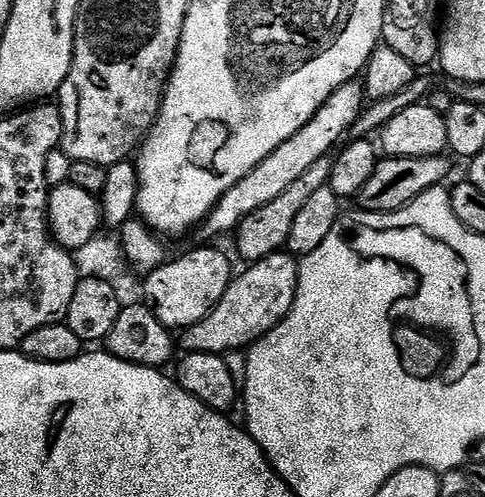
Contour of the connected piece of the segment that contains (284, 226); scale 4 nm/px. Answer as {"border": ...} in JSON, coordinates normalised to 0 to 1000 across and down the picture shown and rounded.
{"border":[[[682,312],[656,318],[656,326],[647,326],[647,334],[639,334],[639,342],[631,342],[631,350],[623,350],[623,358],[604,366],[588,386],[573,390],[565,406],[548,406],[540,423],[524,423],[524,431],[515,431],[499,445],[482,481],[487,481],[487,499],[505,521],[505,529],[528,529],[565,507],[579,505],[592,493],[600,457],[606,455],[614,429],[631,416],[633,402],[656,382],[678,376],[687,324]]]}

